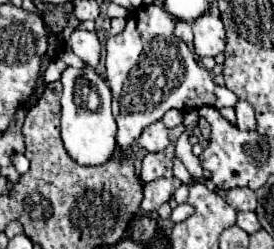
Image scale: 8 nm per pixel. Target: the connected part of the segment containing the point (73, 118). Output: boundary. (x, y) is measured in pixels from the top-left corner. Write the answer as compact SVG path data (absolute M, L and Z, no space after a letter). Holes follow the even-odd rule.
M66 68L62 74L62 122L60 122L60 132L62 132L62 142L68 152L68 156L80 164L80 166L102 166L106 164L116 148L116 122L110 112L110 88L104 84L104 80L92 70L92 68ZM86 76L86 82L94 82L94 90L98 90L100 96L100 108L98 110L88 110L78 106L76 102L76 88L78 82Z

